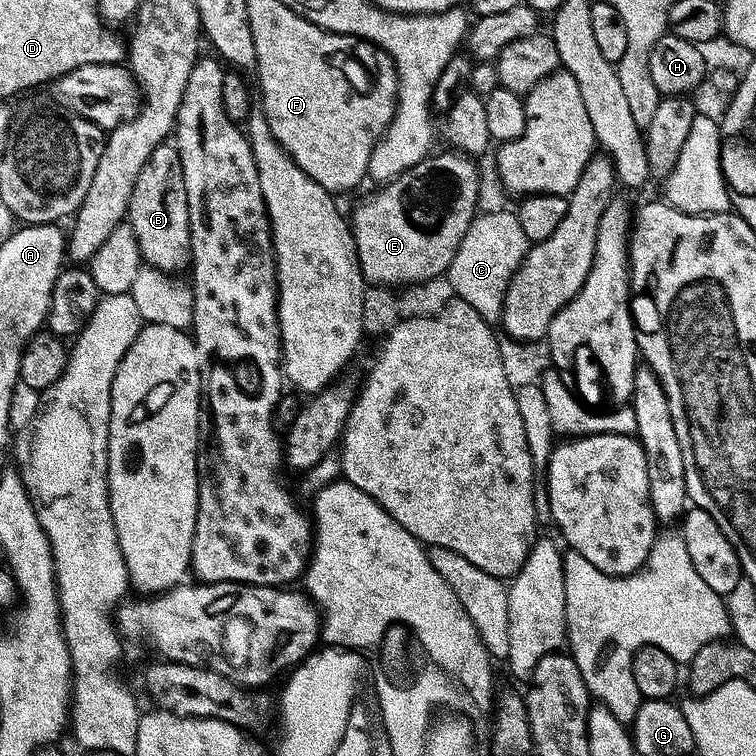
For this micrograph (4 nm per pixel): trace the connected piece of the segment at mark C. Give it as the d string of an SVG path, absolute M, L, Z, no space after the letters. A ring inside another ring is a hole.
M479 213L446 274L447 279L450 278L453 295L472 306L488 324L494 326L501 323L505 294L508 293L509 284L524 258L528 256L530 248L526 232L522 230L519 213ZM515 248L518 248L518 254Z

